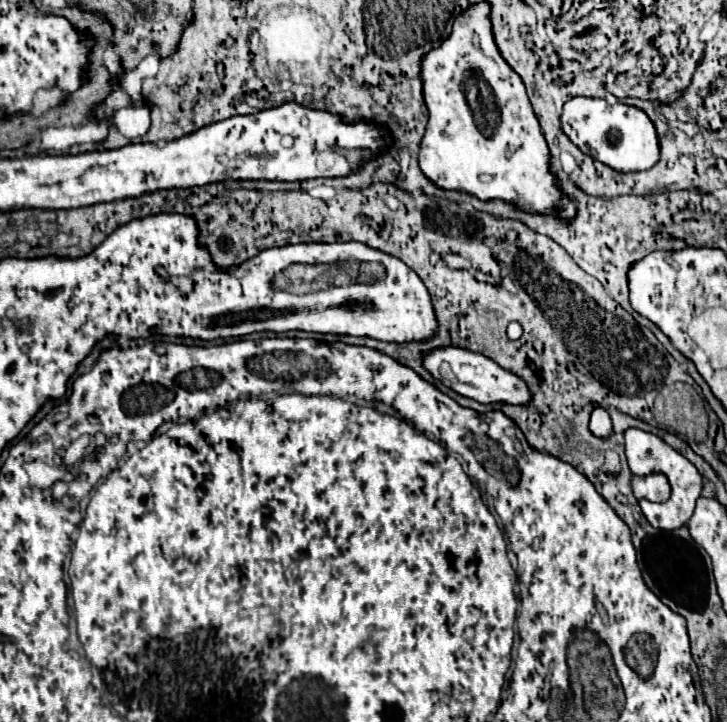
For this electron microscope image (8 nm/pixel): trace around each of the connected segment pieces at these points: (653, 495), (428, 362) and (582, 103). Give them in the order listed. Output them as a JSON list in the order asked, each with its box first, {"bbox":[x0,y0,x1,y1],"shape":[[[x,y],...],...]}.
[{"bbox":[632,474,671,503],"shape":[[[650,474],[646,477],[632,477],[632,490],[638,500],[645,498],[652,502],[664,503],[671,494],[670,484],[664,474]]]},{"bbox":[424,348,532,404],"shape":[[[438,348],[434,352],[428,352],[424,358],[424,366],[444,386],[448,386],[454,392],[458,392],[460,396],[472,398],[480,404],[498,404],[498,402],[528,404],[528,400],[532,400],[532,394],[520,376],[514,376],[512,372],[500,368],[494,360],[490,360],[482,354],[464,350],[464,348]]]},{"bbox":[562,96,658,172],"shape":[[[576,96],[568,100],[562,108],[562,130],[584,154],[600,160],[602,164],[618,172],[636,172],[648,170],[658,160],[658,136],[650,118],[632,106],[614,104],[610,106],[600,98],[582,98]]]}]

